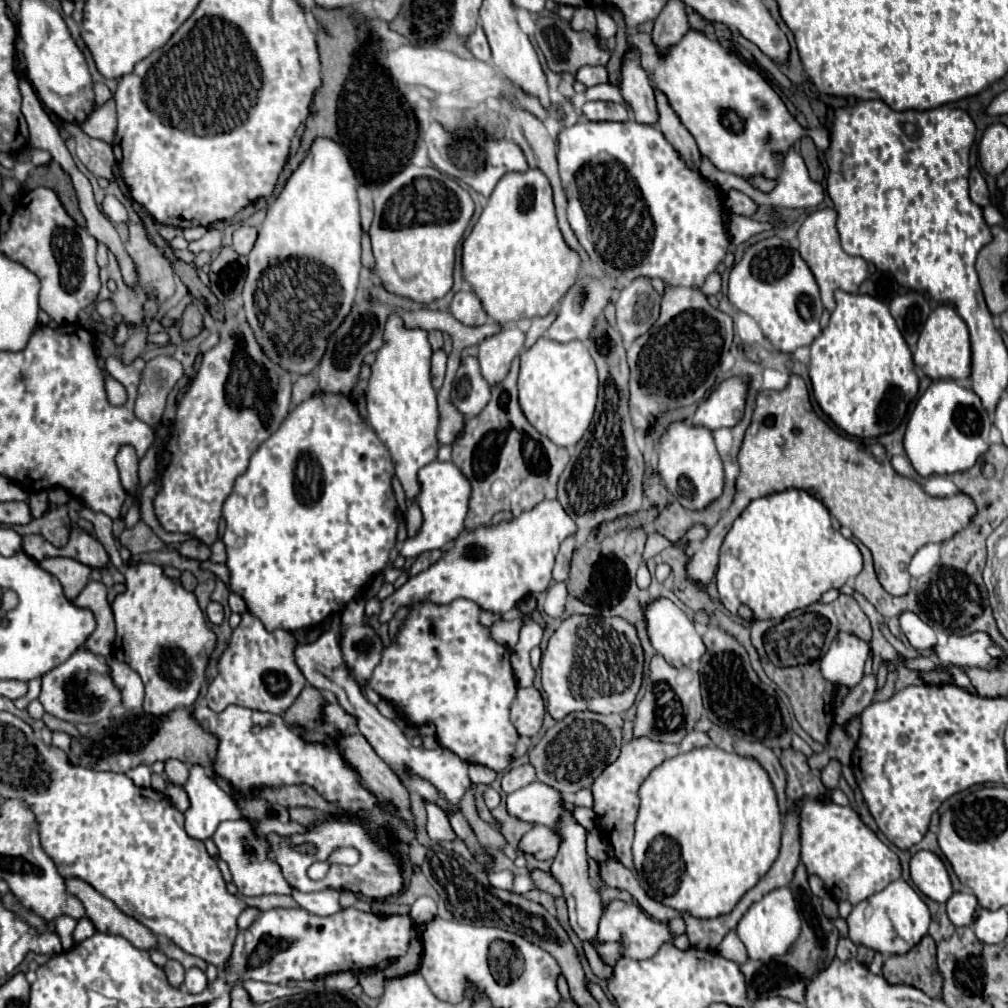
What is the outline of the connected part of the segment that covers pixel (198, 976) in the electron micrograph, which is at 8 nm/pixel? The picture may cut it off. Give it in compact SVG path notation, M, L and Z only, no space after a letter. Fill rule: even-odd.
M191 968L185 972L185 982L183 982L183 988L189 992L189 994L199 994L207 988L207 978L205 974L199 970L199 968Z

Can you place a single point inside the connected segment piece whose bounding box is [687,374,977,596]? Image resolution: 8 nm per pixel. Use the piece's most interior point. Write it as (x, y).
(787, 445)

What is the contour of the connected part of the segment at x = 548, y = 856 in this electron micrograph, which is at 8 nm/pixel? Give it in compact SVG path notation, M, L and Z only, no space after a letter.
M535 826L519 840L519 850L537 860L553 860L559 848L559 836L547 826Z

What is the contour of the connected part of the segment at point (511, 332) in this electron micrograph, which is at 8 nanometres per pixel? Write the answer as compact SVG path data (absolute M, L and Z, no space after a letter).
M501 326L499 332L487 336L479 344L481 374L489 384L501 382L509 372L513 358L523 350L525 332L517 326Z

